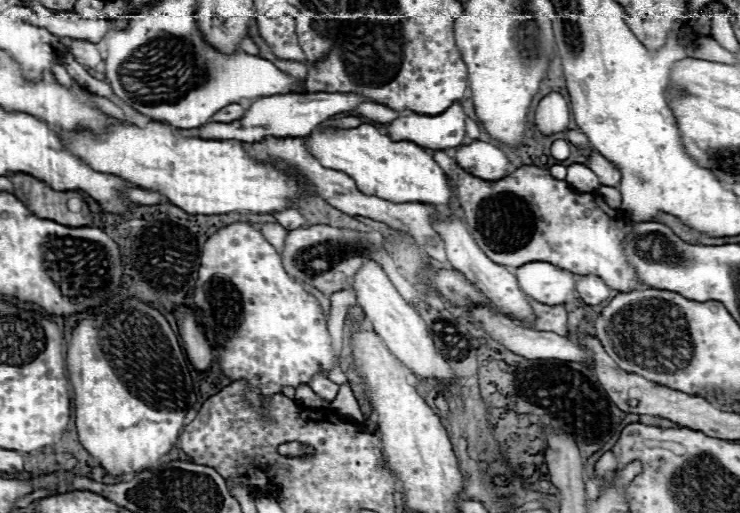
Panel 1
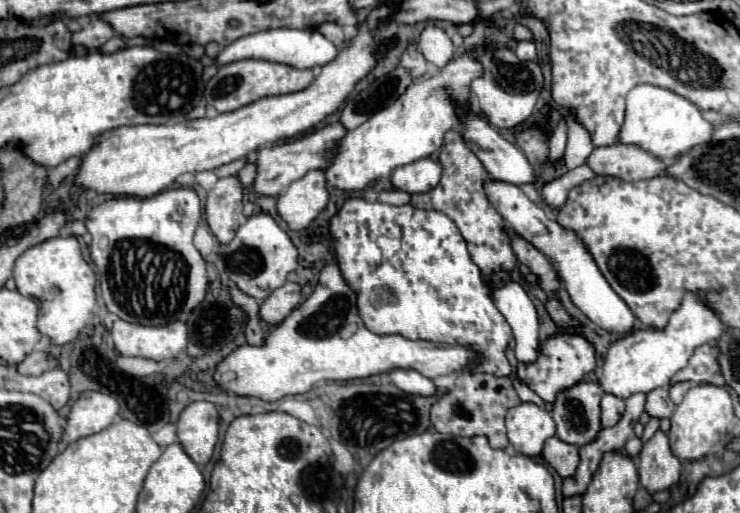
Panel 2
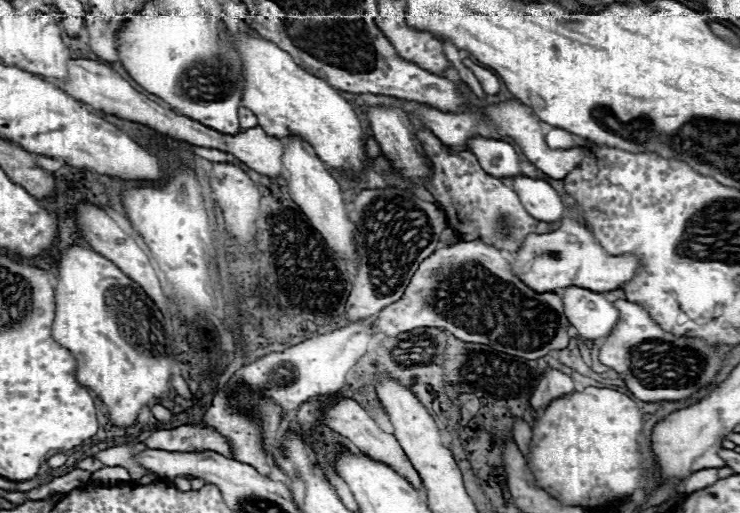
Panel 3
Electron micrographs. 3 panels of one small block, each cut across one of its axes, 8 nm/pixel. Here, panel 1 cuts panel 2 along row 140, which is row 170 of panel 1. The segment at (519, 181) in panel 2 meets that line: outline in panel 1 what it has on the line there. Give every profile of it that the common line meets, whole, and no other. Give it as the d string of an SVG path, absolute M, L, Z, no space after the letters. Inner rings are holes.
M476 140L468 146L460 146L456 150L458 164L470 172L472 176L478 176L482 180L502 180L502 176L508 176L508 156L502 152L502 148Z

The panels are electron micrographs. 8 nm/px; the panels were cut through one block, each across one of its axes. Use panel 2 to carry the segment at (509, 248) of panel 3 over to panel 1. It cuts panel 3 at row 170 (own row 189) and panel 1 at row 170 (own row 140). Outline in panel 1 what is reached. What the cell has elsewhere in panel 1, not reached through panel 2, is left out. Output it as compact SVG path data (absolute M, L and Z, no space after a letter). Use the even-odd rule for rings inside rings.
M442 150L434 154L434 160L454 184L468 230L490 260L512 268L528 262L548 262L574 274L600 276L618 292L648 288L636 280L632 266L622 254L622 238L630 232L628 220L620 210L610 208L602 196L576 192L564 180L552 178L548 170L538 166L522 166L504 180L482 180L464 172Z

